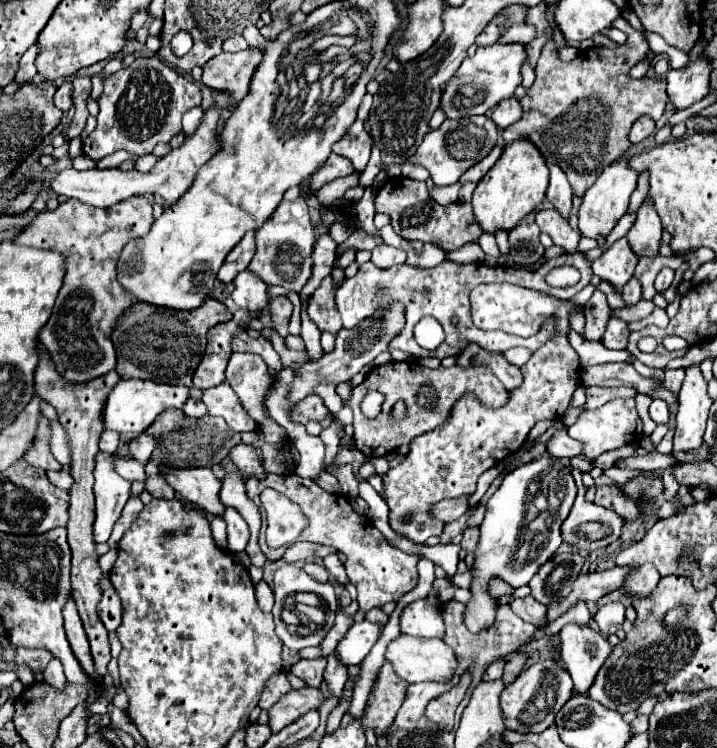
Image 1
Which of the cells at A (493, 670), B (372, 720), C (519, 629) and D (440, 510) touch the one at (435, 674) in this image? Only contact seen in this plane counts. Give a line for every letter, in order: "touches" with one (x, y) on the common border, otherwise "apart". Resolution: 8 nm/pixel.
A: apart
B: touches (396, 672)
C: touches (455, 655)
D: apart

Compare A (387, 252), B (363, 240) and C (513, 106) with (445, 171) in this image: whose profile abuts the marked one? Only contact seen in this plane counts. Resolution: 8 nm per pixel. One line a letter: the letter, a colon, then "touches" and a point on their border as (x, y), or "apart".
A: apart
B: apart
C: touches (493, 122)

